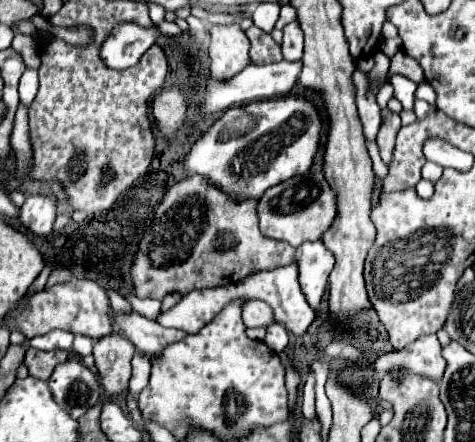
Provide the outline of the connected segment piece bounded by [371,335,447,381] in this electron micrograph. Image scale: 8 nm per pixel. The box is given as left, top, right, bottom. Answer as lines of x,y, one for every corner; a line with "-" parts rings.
425,335
405,349
399,349
399,351
395,349
379,357
371,365
371,369
375,369
377,373
387,373
395,367
405,367
411,373
425,375
433,381
439,381
441,375
445,373
445,365
447,363
441,355
441,345
437,335

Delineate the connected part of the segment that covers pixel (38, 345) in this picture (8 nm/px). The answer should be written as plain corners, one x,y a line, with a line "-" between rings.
49,331
45,335
39,335
39,337
33,337
29,341
31,347
35,349
43,349
43,351
51,351
51,349
65,349
65,351
71,351
71,345
73,345
73,333
69,331

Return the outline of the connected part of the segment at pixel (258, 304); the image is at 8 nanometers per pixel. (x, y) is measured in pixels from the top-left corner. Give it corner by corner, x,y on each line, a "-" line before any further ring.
249,301
243,307
243,323
247,327
269,327
273,323
273,309
265,301

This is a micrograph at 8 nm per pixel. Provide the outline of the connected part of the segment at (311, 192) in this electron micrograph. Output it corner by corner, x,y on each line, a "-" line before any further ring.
317,155
315,165
307,175
297,175
265,191
265,195
257,201
257,213
259,213
259,229
269,239
285,241
291,247
299,247
305,241
321,239
321,235
331,227
337,215
335,193
327,185
321,171
321,155

